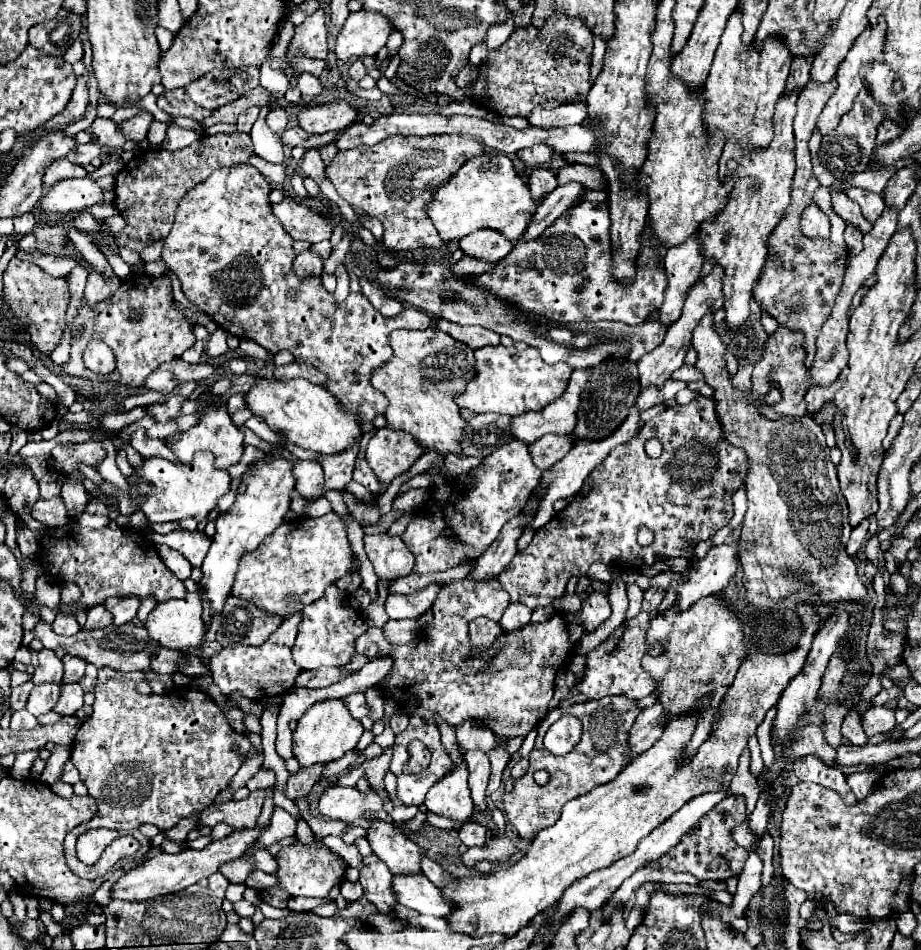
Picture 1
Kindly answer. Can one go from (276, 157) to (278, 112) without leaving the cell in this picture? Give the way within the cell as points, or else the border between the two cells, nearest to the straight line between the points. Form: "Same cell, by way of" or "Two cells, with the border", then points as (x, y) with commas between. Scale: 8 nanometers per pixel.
Two cells, with the border (272, 105), (272, 109), (267, 113), (266, 122), (269, 129), (279, 135)

